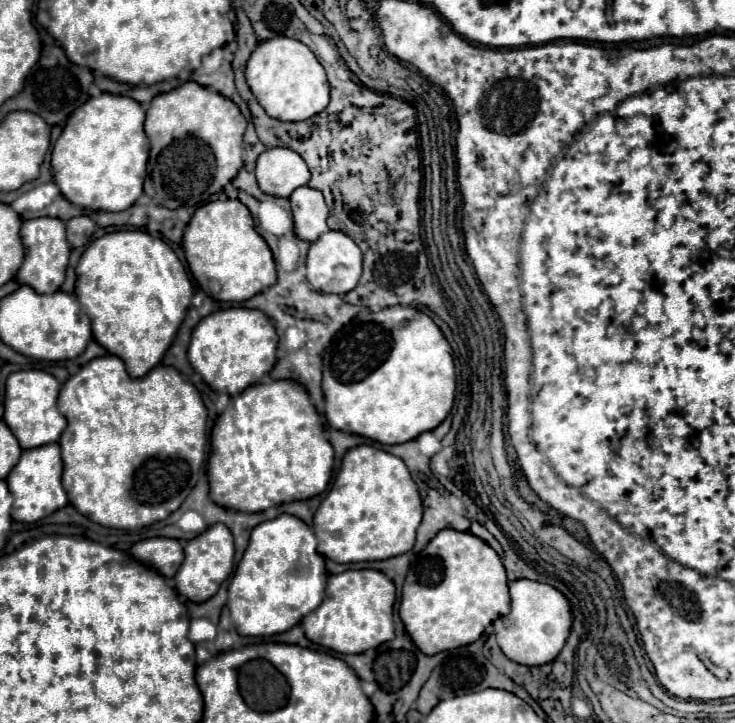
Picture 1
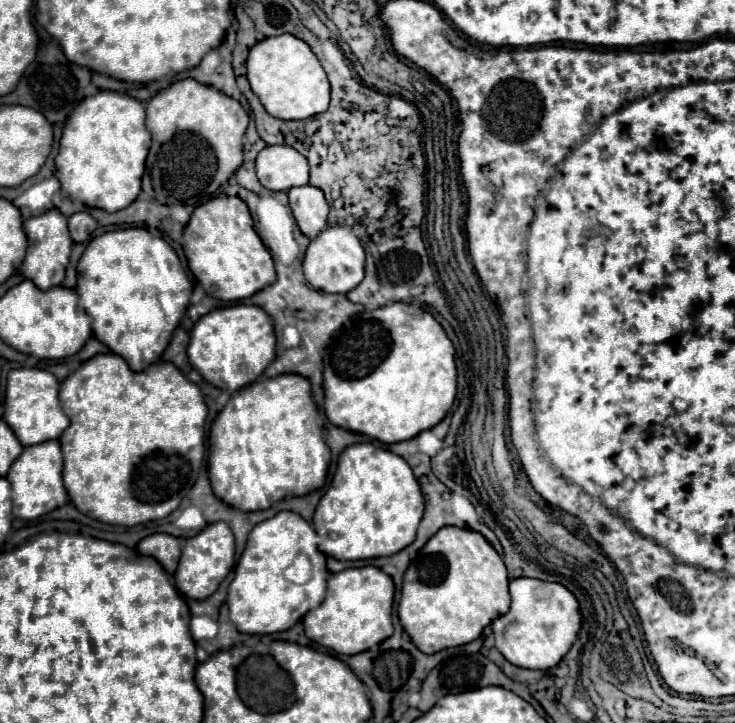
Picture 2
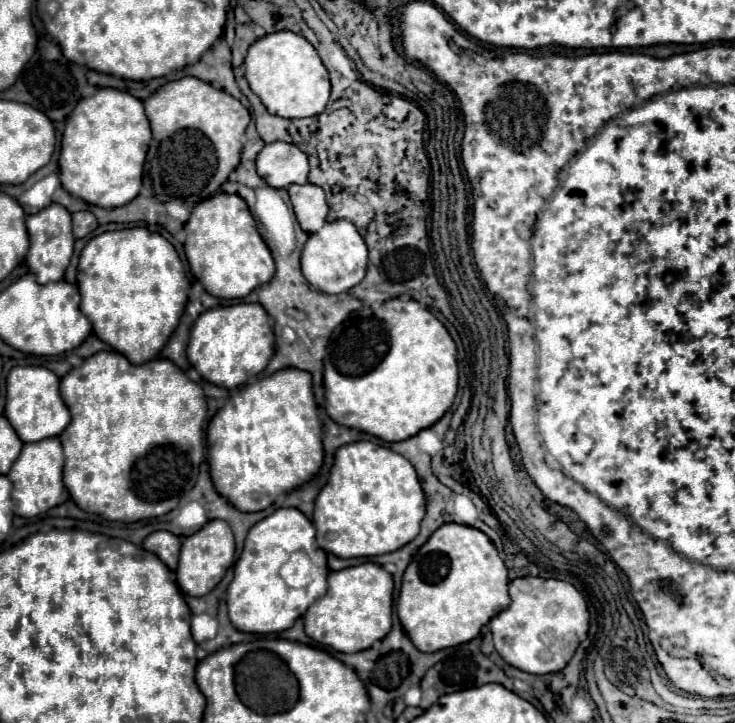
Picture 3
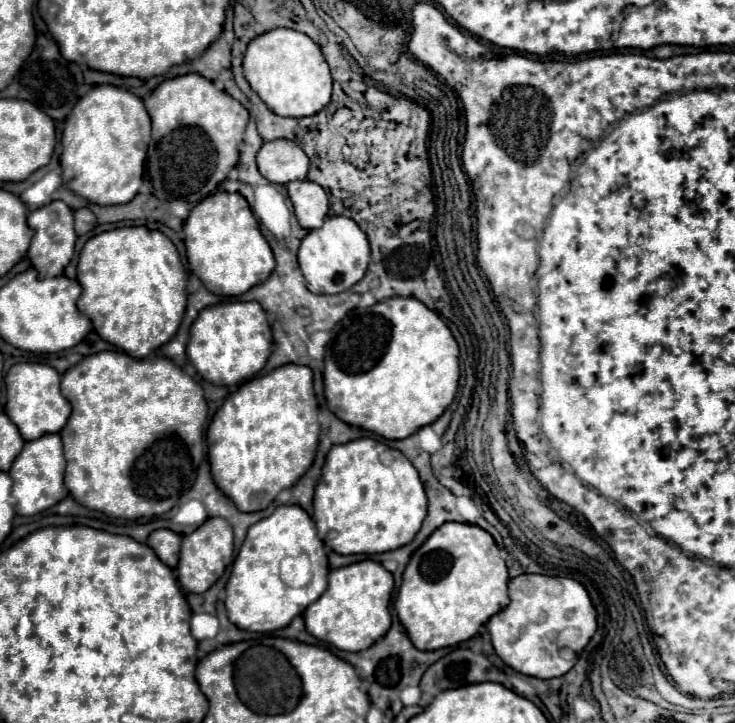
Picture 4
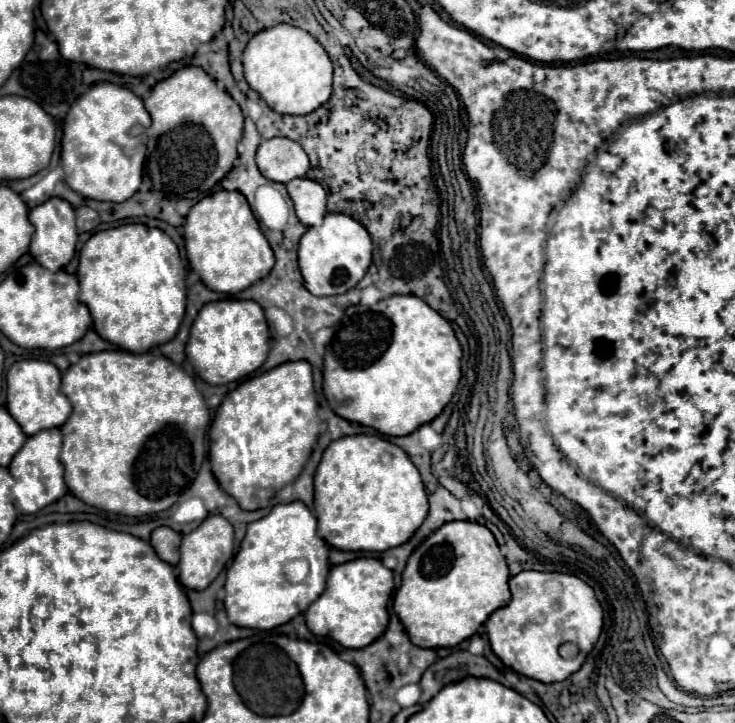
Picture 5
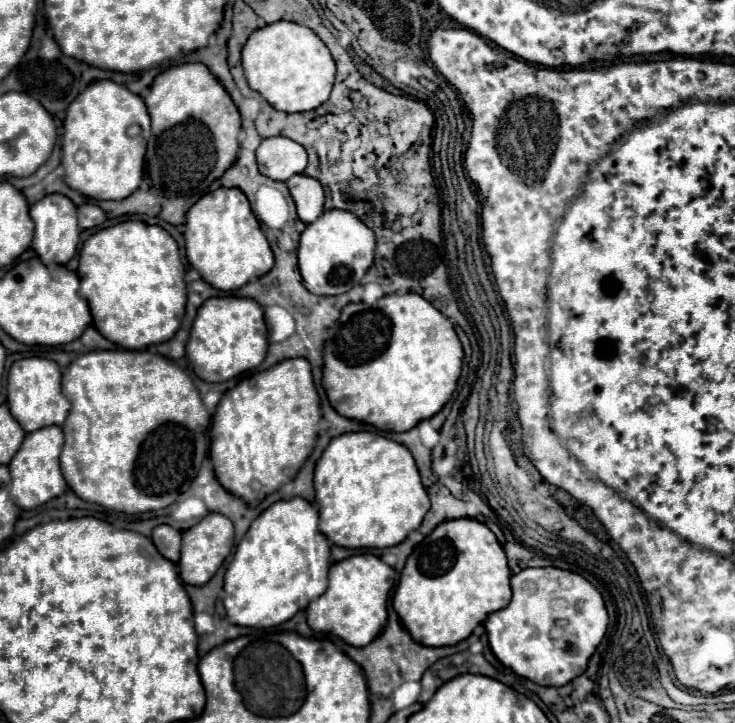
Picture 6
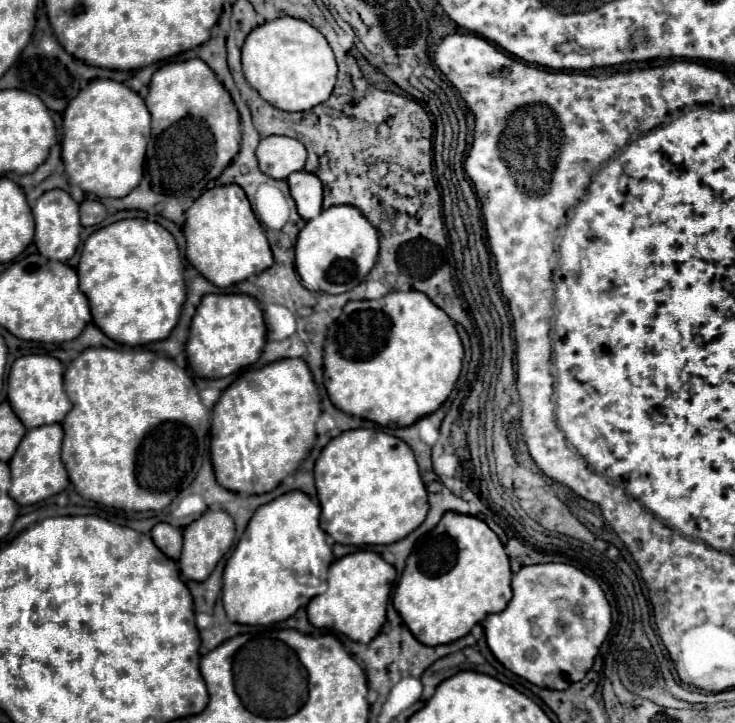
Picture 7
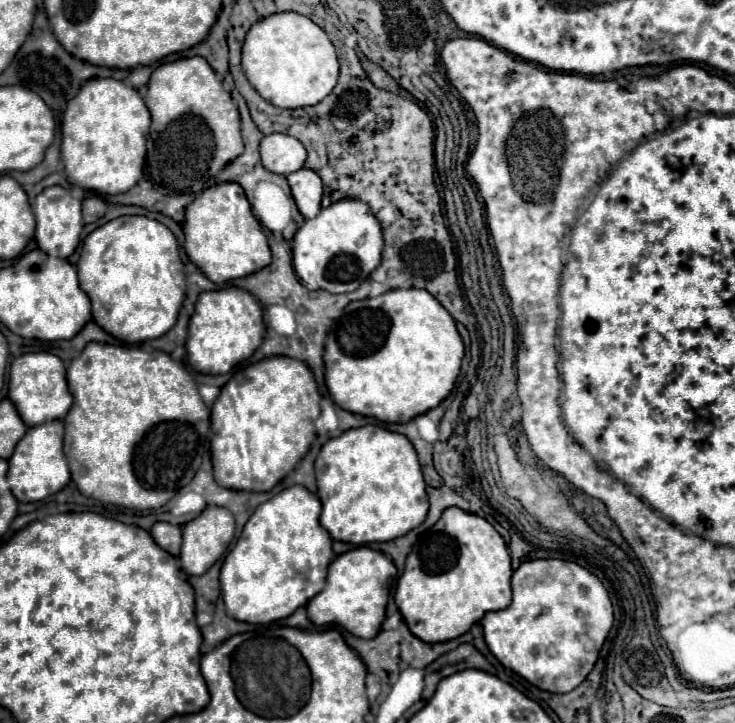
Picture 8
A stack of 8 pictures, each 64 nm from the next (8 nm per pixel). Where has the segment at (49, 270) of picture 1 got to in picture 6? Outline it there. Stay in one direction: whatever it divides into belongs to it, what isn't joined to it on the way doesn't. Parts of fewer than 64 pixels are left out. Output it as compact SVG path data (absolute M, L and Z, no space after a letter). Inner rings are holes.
M50 194L46 198L42 198L40 202L36 202L34 206L30 206L30 218L36 224L34 230L34 240L32 240L32 250L38 254L38 258L50 266L50 264L68 264L68 260L76 254L76 246L78 246L78 222L76 222L76 206L72 204L70 198L62 196L62 194Z

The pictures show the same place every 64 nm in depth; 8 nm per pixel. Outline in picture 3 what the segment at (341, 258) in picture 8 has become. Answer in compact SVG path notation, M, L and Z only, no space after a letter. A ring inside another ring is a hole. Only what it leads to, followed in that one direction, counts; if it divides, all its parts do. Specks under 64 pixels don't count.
M336 220L336 222L326 222L326 226L310 234L304 250L302 250L302 274L308 280L308 284L326 294L342 294L354 288L356 284L362 282L364 272L366 272L366 262L368 262L368 250L358 234L356 226L348 220Z

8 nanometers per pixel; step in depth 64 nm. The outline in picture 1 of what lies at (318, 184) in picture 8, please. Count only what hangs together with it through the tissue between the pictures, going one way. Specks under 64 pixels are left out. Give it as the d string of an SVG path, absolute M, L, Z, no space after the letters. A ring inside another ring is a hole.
M300 186L290 196L292 202L292 216L294 216L294 234L300 240L314 242L320 234L328 232L328 206L324 202L322 192Z

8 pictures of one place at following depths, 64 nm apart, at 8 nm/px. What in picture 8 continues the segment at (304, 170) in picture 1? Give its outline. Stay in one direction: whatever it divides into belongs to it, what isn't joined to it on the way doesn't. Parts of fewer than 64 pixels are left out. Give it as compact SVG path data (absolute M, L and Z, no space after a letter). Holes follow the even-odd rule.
M268 134L260 140L260 158L266 170L286 176L304 166L306 148L288 134Z

